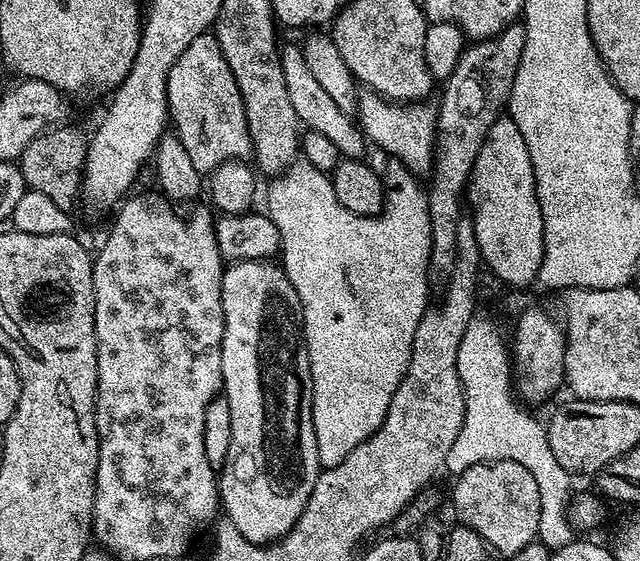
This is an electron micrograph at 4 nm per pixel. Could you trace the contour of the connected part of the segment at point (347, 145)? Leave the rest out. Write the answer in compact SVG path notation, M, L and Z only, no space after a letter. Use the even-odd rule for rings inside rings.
M298 44L282 46L279 54L281 71L285 75L285 88L289 91L289 103L293 103L293 111L297 111L297 119L310 131L321 131L337 146L340 155L347 159L359 159L369 149L369 142L359 128L352 114L341 111L332 97L326 93L325 87L317 83L313 71L309 71L309 63L305 63L305 55Z

